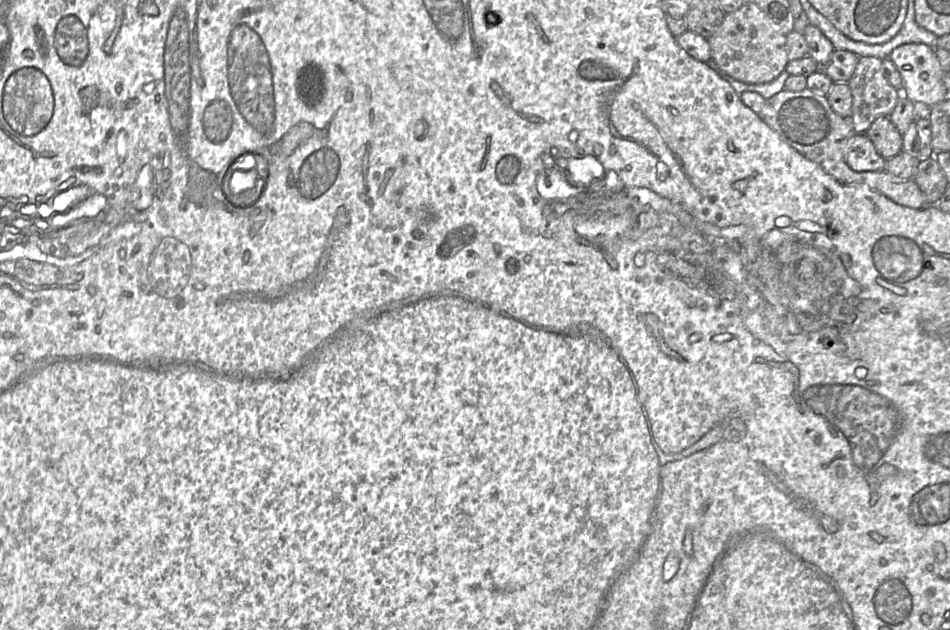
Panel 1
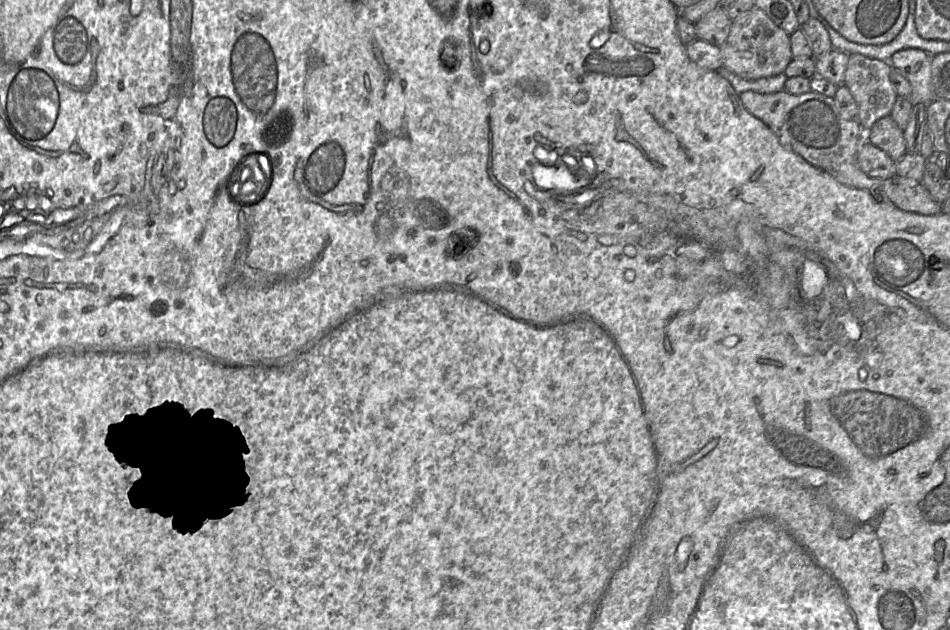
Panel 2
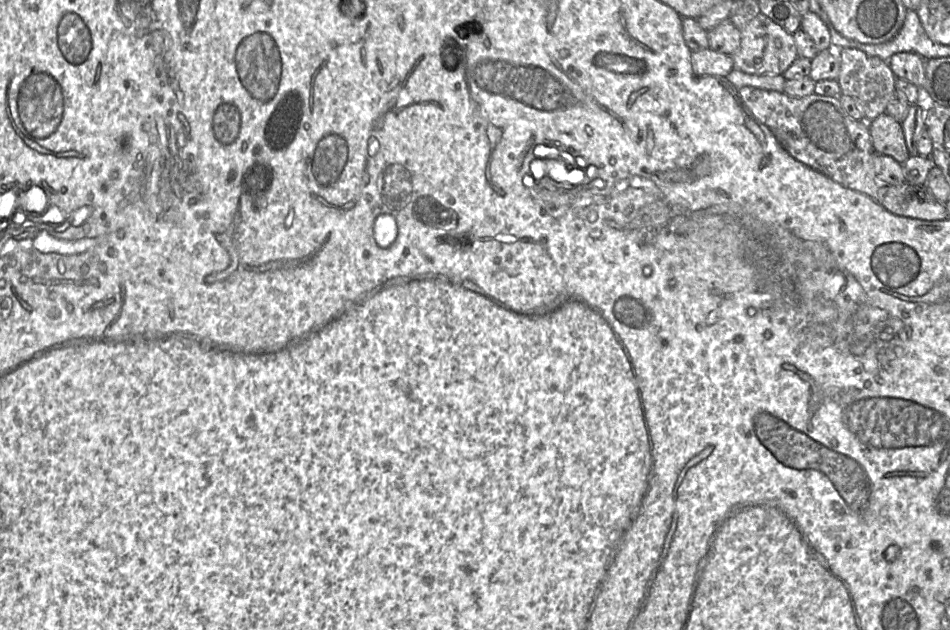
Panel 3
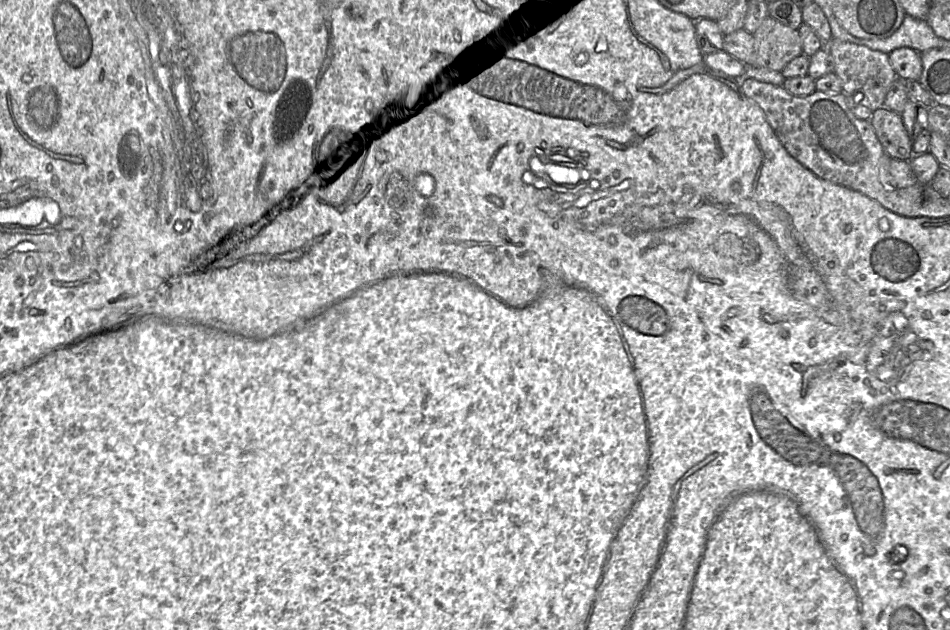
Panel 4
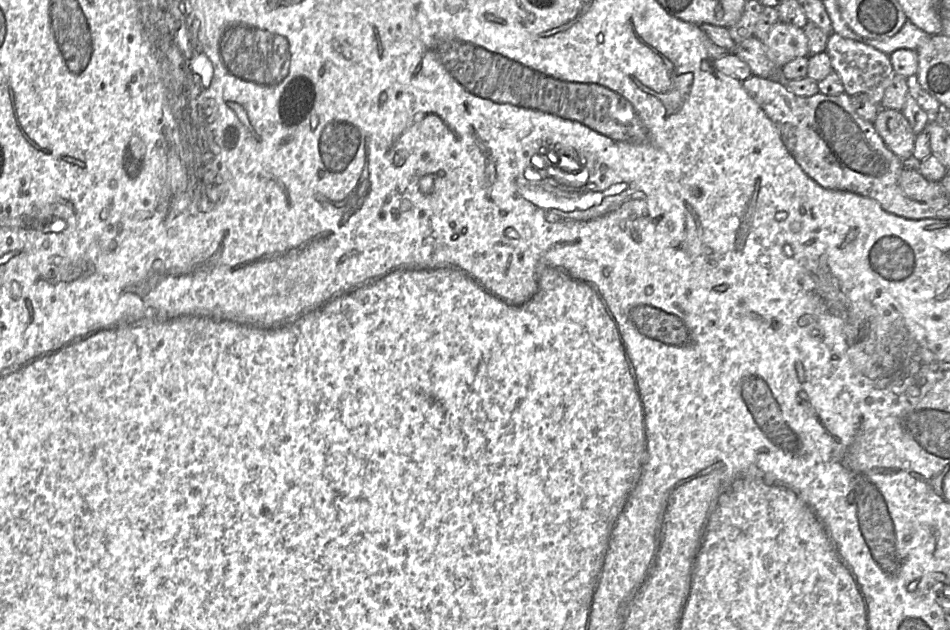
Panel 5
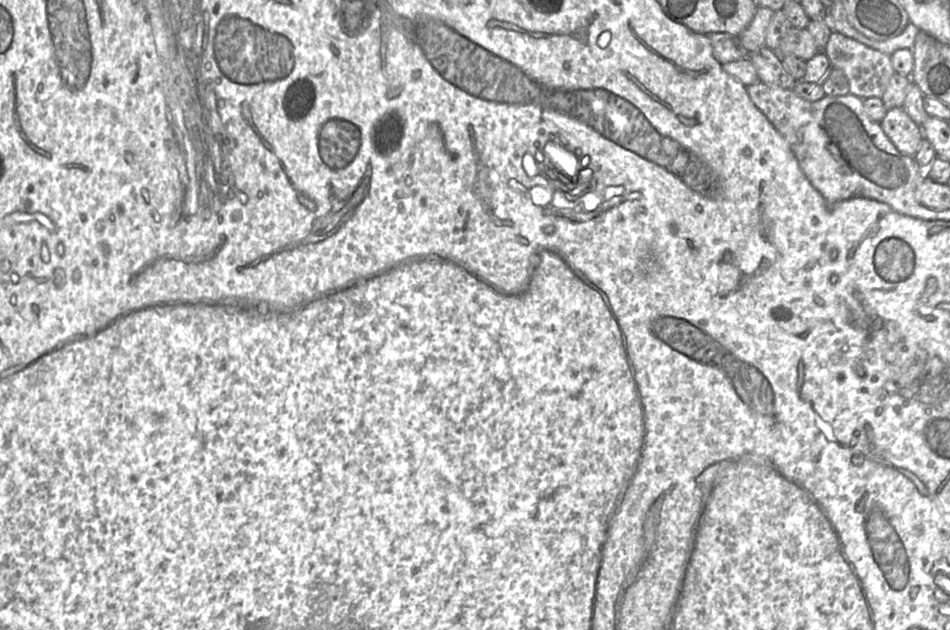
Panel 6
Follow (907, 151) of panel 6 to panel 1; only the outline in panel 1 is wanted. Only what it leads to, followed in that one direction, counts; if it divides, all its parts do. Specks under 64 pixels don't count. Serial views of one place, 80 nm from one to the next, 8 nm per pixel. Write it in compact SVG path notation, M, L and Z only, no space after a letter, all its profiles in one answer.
M889 116L877 117L865 134L871 140L877 152L886 160L902 151L903 135L892 123Z

